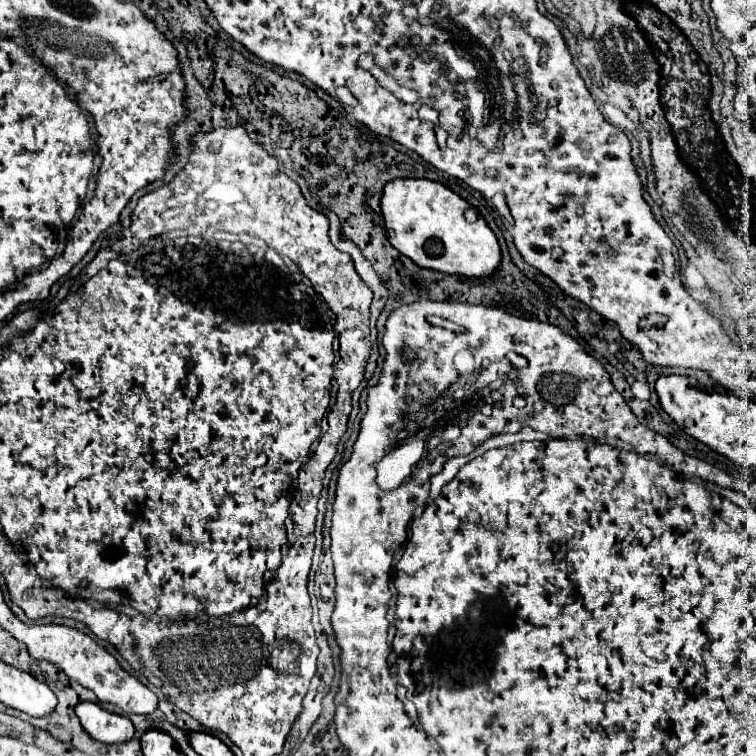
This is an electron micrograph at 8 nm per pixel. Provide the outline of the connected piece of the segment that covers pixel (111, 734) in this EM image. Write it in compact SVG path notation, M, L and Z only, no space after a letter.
M94 702L76 706L76 714L88 736L102 744L124 744L134 738L134 724L126 716L106 712Z

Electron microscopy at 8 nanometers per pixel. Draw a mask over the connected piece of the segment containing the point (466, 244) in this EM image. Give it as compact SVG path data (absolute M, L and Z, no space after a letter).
M398 178L392 180L384 186L384 194L382 194L382 214L386 220L386 228L394 230L394 236L390 238L390 244L400 250L402 254L406 254L414 264L418 264L420 268L428 268L428 270L438 270L444 274L456 274L456 276L466 276L466 278L484 278L484 276L492 276L502 262L502 252L500 252L500 244L496 234L488 228L486 220L482 216L478 216L476 222L468 222L464 218L466 210L470 210L472 206L458 196L456 192L452 192L450 188L432 182L432 180L424 180L424 178Z

